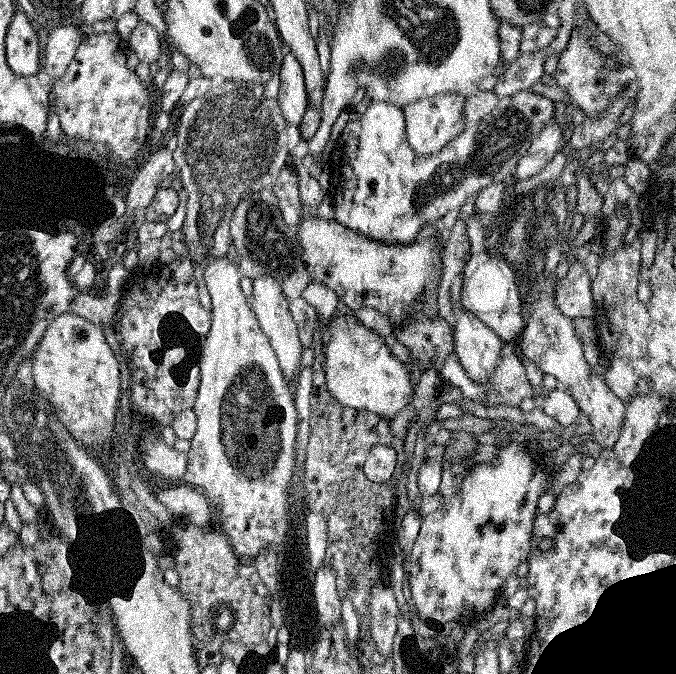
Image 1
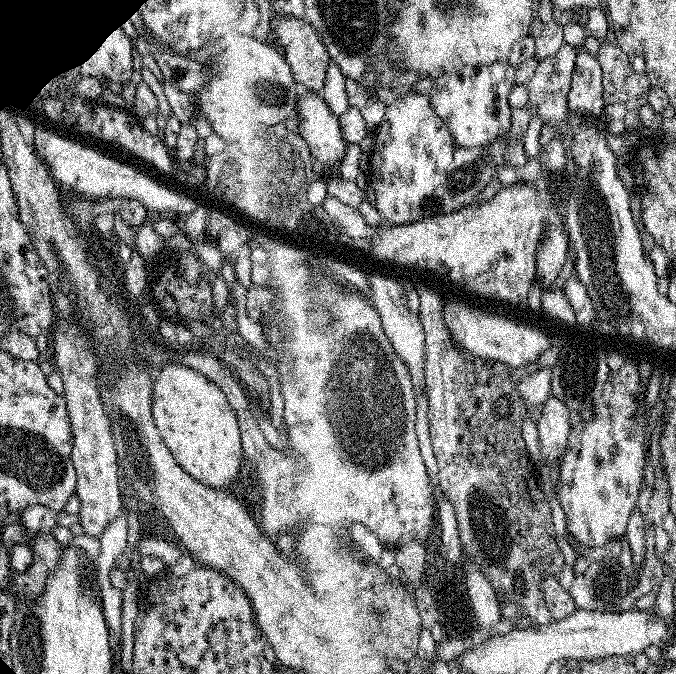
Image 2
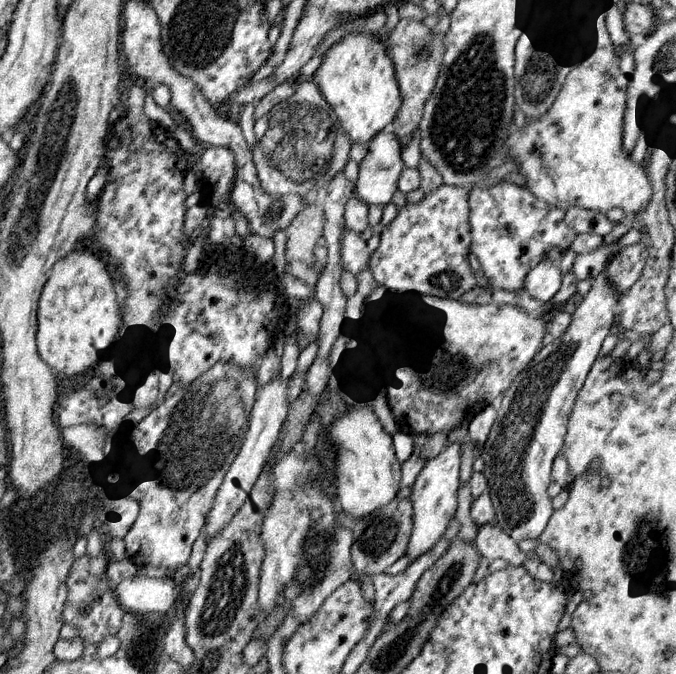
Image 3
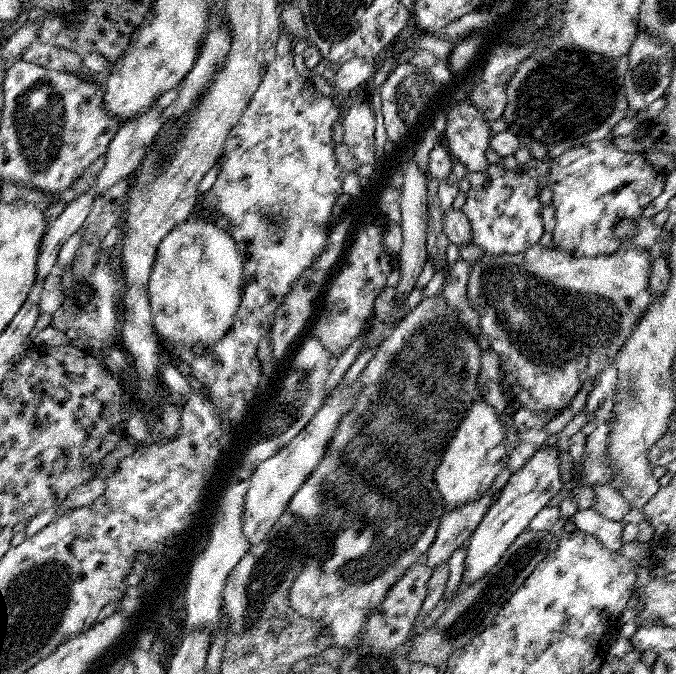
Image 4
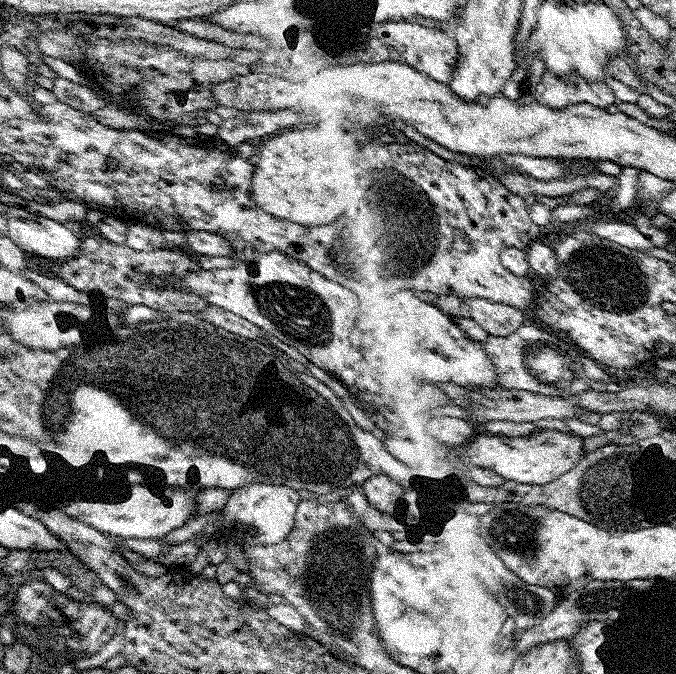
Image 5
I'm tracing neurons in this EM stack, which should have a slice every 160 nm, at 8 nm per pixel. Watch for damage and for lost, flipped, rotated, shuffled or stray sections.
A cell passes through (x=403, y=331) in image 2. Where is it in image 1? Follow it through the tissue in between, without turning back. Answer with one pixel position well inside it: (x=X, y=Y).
(x=272, y=307)

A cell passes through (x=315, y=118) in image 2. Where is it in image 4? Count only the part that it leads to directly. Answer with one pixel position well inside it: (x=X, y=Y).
(x=468, y=139)

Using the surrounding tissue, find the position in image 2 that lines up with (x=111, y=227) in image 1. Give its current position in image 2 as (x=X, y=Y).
(x=188, y=256)

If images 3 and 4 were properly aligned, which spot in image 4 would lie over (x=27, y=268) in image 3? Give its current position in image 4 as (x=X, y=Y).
(x=138, y=224)

